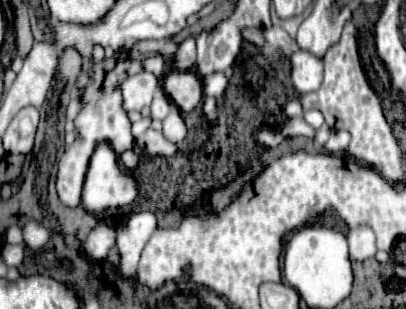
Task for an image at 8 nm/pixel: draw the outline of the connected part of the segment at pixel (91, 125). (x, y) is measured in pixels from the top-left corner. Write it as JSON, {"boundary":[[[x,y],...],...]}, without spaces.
{"boundary":[[[117,51],[109,59],[101,59],[99,63],[93,63],[91,67],[91,85],[87,85],[81,93],[81,111],[75,117],[75,131],[77,137],[71,143],[71,147],[65,151],[65,155],[59,159],[59,171],[57,171],[57,195],[63,205],[77,207],[81,203],[81,189],[87,173],[89,159],[97,147],[97,143],[107,141],[117,155],[121,155],[127,149],[133,149],[135,137],[131,135],[131,121],[127,117],[127,111],[121,101],[121,81],[125,77],[131,77],[135,73],[143,71],[143,61],[133,59],[127,51]]]}

